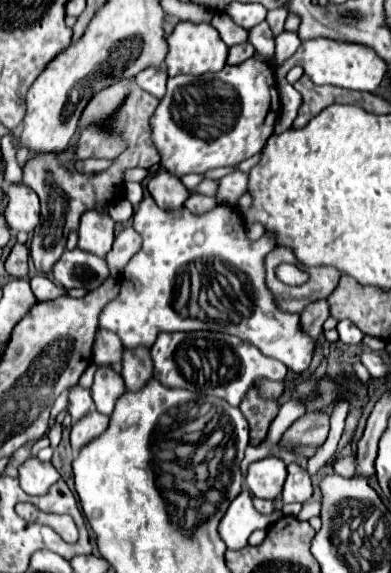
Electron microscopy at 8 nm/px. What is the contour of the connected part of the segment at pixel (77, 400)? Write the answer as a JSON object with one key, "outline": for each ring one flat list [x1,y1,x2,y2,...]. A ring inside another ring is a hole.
{"outline":[[74,386,70,390,70,404,68,404,68,412,70,412,72,420,78,422,80,418,84,418,86,414,90,414,92,410,94,410,94,400,90,396,90,390]]}

